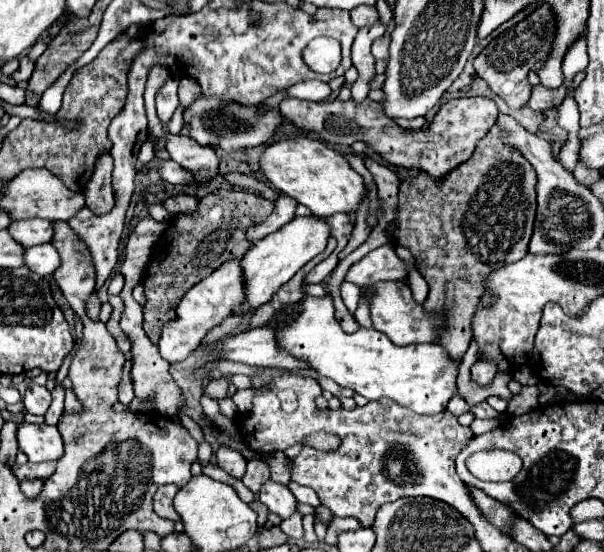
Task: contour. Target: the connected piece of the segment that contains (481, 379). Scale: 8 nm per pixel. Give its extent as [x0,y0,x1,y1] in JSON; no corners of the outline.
[471,359,497,387]

